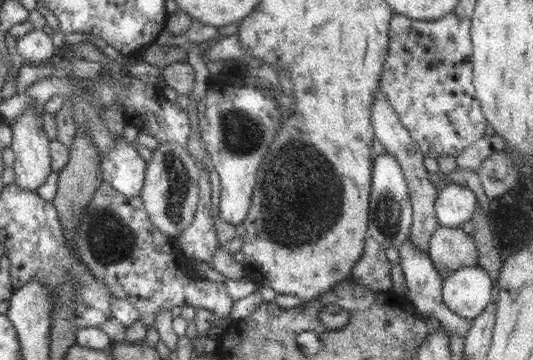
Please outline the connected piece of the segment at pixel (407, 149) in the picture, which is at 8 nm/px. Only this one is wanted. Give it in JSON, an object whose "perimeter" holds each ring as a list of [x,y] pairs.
{"perimeter":[[[380,88],[375,91],[375,103],[371,103],[370,118],[375,140],[384,147],[385,152],[389,152],[398,161],[408,187],[412,206],[412,224],[410,225],[409,239],[416,248],[426,253],[429,238],[440,225],[435,213],[433,213],[433,204],[437,200],[438,193],[434,183],[429,182],[429,179],[427,179],[428,173],[423,166],[424,155],[419,151],[418,145],[409,136],[405,127],[398,122],[397,114],[391,109],[391,105],[387,103],[385,93]]]}

